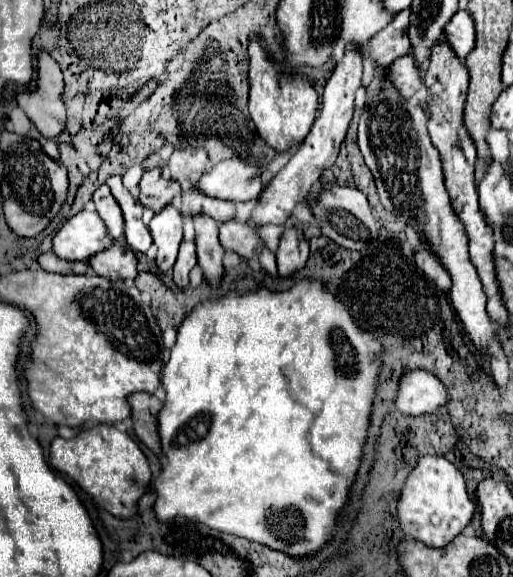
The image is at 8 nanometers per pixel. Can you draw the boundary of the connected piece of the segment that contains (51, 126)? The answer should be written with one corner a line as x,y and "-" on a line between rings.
48,52
40,54
38,70
38,88
34,92
18,94
18,104
44,138
56,138
66,130
62,70

